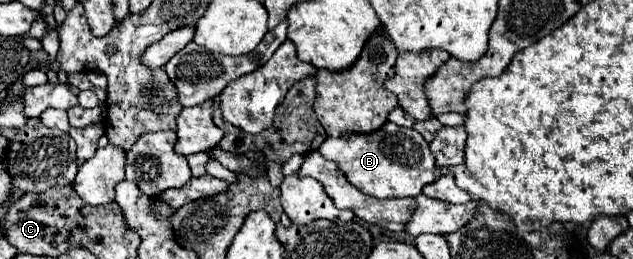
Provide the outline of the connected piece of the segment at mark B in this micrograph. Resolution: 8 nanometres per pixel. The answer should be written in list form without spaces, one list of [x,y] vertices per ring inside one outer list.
[[[390,121],[370,135],[350,135],[348,139],[328,137],[318,151],[326,159],[336,161],[354,187],[378,199],[416,197],[422,193],[424,185],[440,179],[442,175],[424,137],[414,129],[404,129]]]

